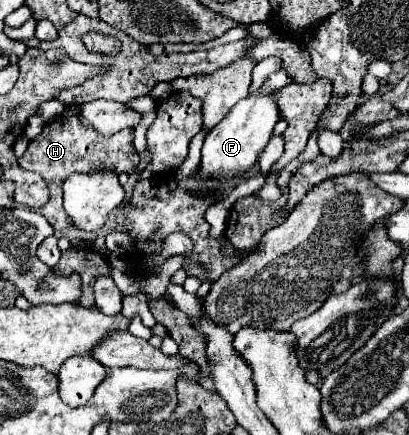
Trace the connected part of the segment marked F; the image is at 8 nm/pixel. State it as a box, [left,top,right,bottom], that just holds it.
[201,70,291,180]

